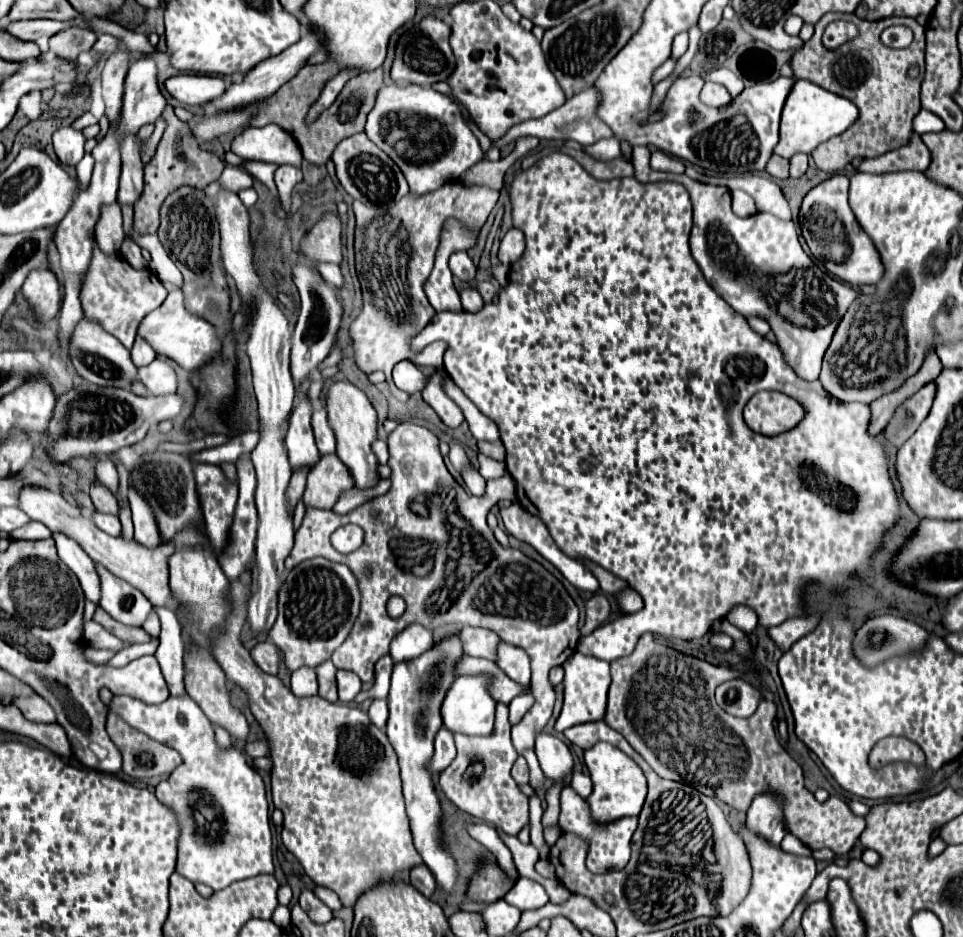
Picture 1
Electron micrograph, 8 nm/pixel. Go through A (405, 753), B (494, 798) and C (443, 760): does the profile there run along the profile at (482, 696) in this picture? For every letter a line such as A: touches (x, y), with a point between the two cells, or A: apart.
A: touches (441, 703)
B: touches (481, 735)
C: touches (449, 730)

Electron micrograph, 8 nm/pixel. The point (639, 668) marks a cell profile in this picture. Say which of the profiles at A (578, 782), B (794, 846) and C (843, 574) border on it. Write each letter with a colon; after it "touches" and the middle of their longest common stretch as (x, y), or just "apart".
A: apart
B: touches (800, 840)
C: touches (635, 645)

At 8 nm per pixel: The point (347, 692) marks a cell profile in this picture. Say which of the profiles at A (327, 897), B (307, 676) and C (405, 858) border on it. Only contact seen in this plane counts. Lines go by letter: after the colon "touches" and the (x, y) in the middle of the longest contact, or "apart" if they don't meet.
A: apart
B: apart
C: touches (344, 702)

